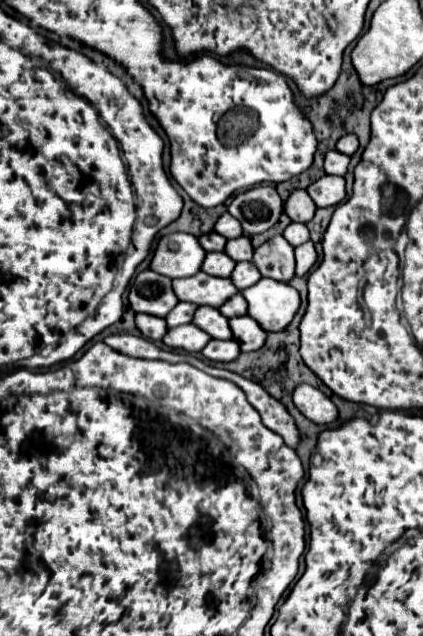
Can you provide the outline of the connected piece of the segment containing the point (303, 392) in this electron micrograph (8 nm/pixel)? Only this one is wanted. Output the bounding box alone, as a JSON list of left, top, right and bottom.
[293,384,337,424]

